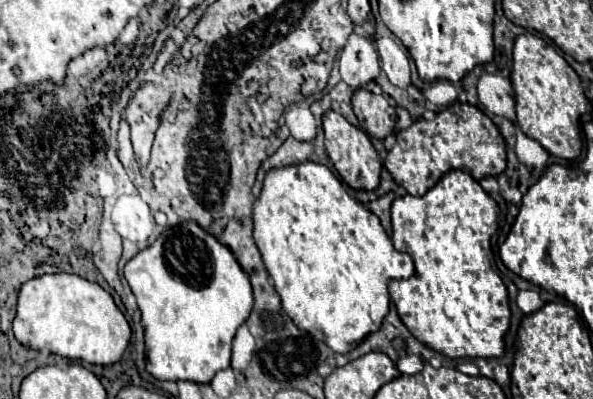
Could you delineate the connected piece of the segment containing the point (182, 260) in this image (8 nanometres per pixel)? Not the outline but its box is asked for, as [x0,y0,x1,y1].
[125,221,253,383]

